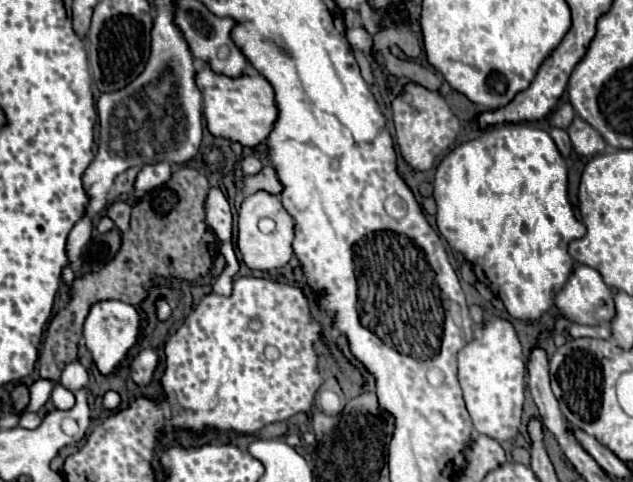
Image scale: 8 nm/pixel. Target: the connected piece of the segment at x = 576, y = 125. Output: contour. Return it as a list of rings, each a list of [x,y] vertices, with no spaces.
[[[581,116],[573,118],[567,132],[569,132],[569,138],[573,142],[575,152],[581,156],[593,156],[593,154],[599,154],[605,150],[603,138]]]

